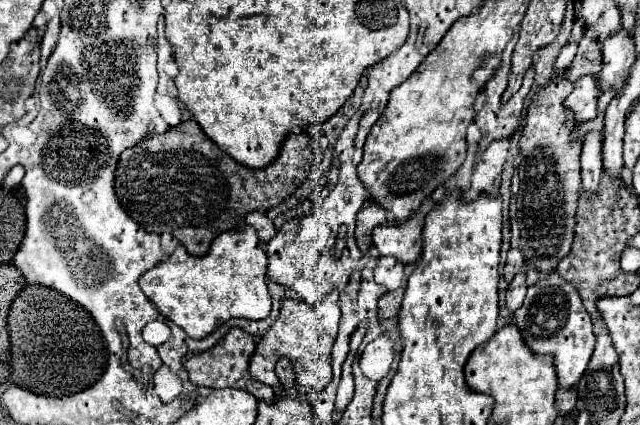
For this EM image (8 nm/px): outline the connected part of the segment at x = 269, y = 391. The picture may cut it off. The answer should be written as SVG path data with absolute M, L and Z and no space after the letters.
M230 329L224 339L212 349L212 351L202 351L200 355L186 355L184 357L184 367L188 371L188 377L194 385L204 385L212 389L222 389L222 387L236 387L236 389L246 389L250 391L256 399L262 399L266 403L274 401L274 389L270 385L264 385L256 379L250 377L248 373L248 363L254 353L254 339L248 335L244 329Z

